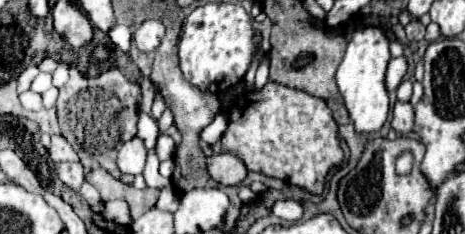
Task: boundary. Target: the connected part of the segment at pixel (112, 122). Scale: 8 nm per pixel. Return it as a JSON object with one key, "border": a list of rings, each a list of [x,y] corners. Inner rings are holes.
{"border":[[[76,63],[70,65],[70,79],[60,89],[58,97],[58,121],[62,135],[74,147],[78,147],[80,141],[82,149],[90,155],[94,167],[96,165],[104,167],[110,175],[114,175],[124,183],[132,183],[134,177],[120,173],[120,169],[116,167],[116,151],[122,147],[122,143],[130,141],[136,135],[138,99],[140,99],[140,87],[128,81],[118,67],[110,67],[98,77],[86,77],[78,71]],[[116,97],[120,101],[120,109],[116,109]]]}

